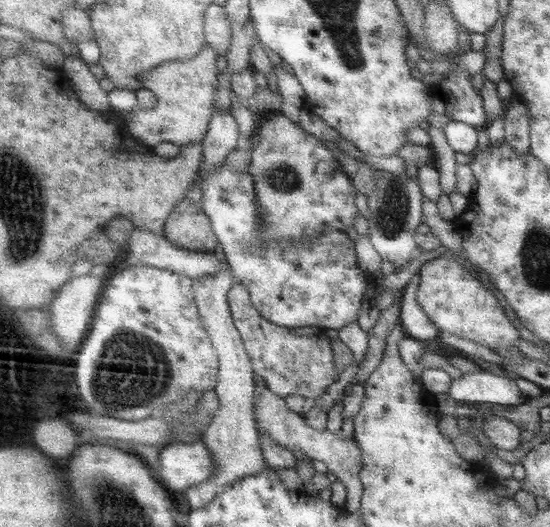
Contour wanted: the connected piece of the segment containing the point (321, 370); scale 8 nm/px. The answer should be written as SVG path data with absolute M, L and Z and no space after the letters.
M236 280L236 284L229 292L229 299L255 371L266 379L276 394L285 399L291 394L302 394L310 400L328 394L328 388L338 381L340 376L334 343L326 334L328 328L322 326L304 328L302 336L296 334L296 327L290 328L268 320L268 317L256 308L249 288L240 280Z

